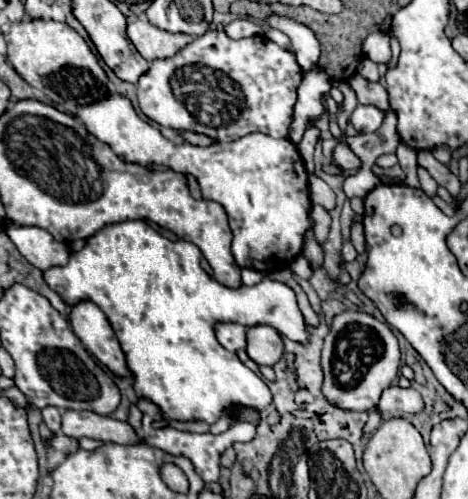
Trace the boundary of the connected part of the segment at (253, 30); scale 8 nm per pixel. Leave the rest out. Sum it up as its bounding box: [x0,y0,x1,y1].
[225,19,263,39]

